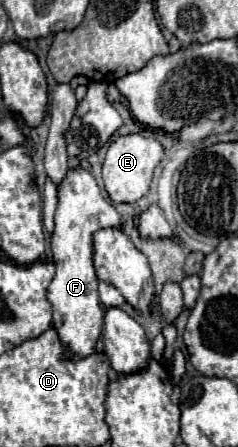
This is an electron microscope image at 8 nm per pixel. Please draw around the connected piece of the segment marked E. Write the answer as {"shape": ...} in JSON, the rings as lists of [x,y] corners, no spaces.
{"shape":[[[125,134],[117,136],[105,156],[103,162],[103,182],[113,202],[137,202],[141,196],[149,192],[149,184],[153,178],[153,170],[163,158],[163,146],[155,138],[145,138],[141,134]]]}

